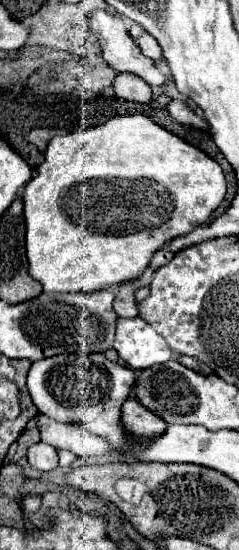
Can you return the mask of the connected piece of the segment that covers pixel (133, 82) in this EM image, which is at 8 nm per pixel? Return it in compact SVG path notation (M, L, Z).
M118 74L114 80L114 92L118 98L138 104L150 104L152 102L152 88L134 74Z

